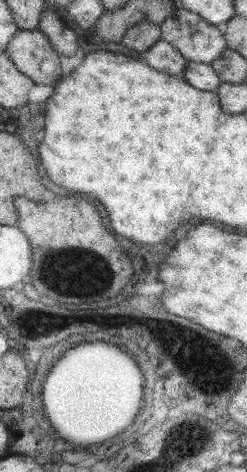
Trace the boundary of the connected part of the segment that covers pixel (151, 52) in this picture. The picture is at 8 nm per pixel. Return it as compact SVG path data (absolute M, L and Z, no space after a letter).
M159 39L142 54L151 69L181 77L186 59L170 43Z

